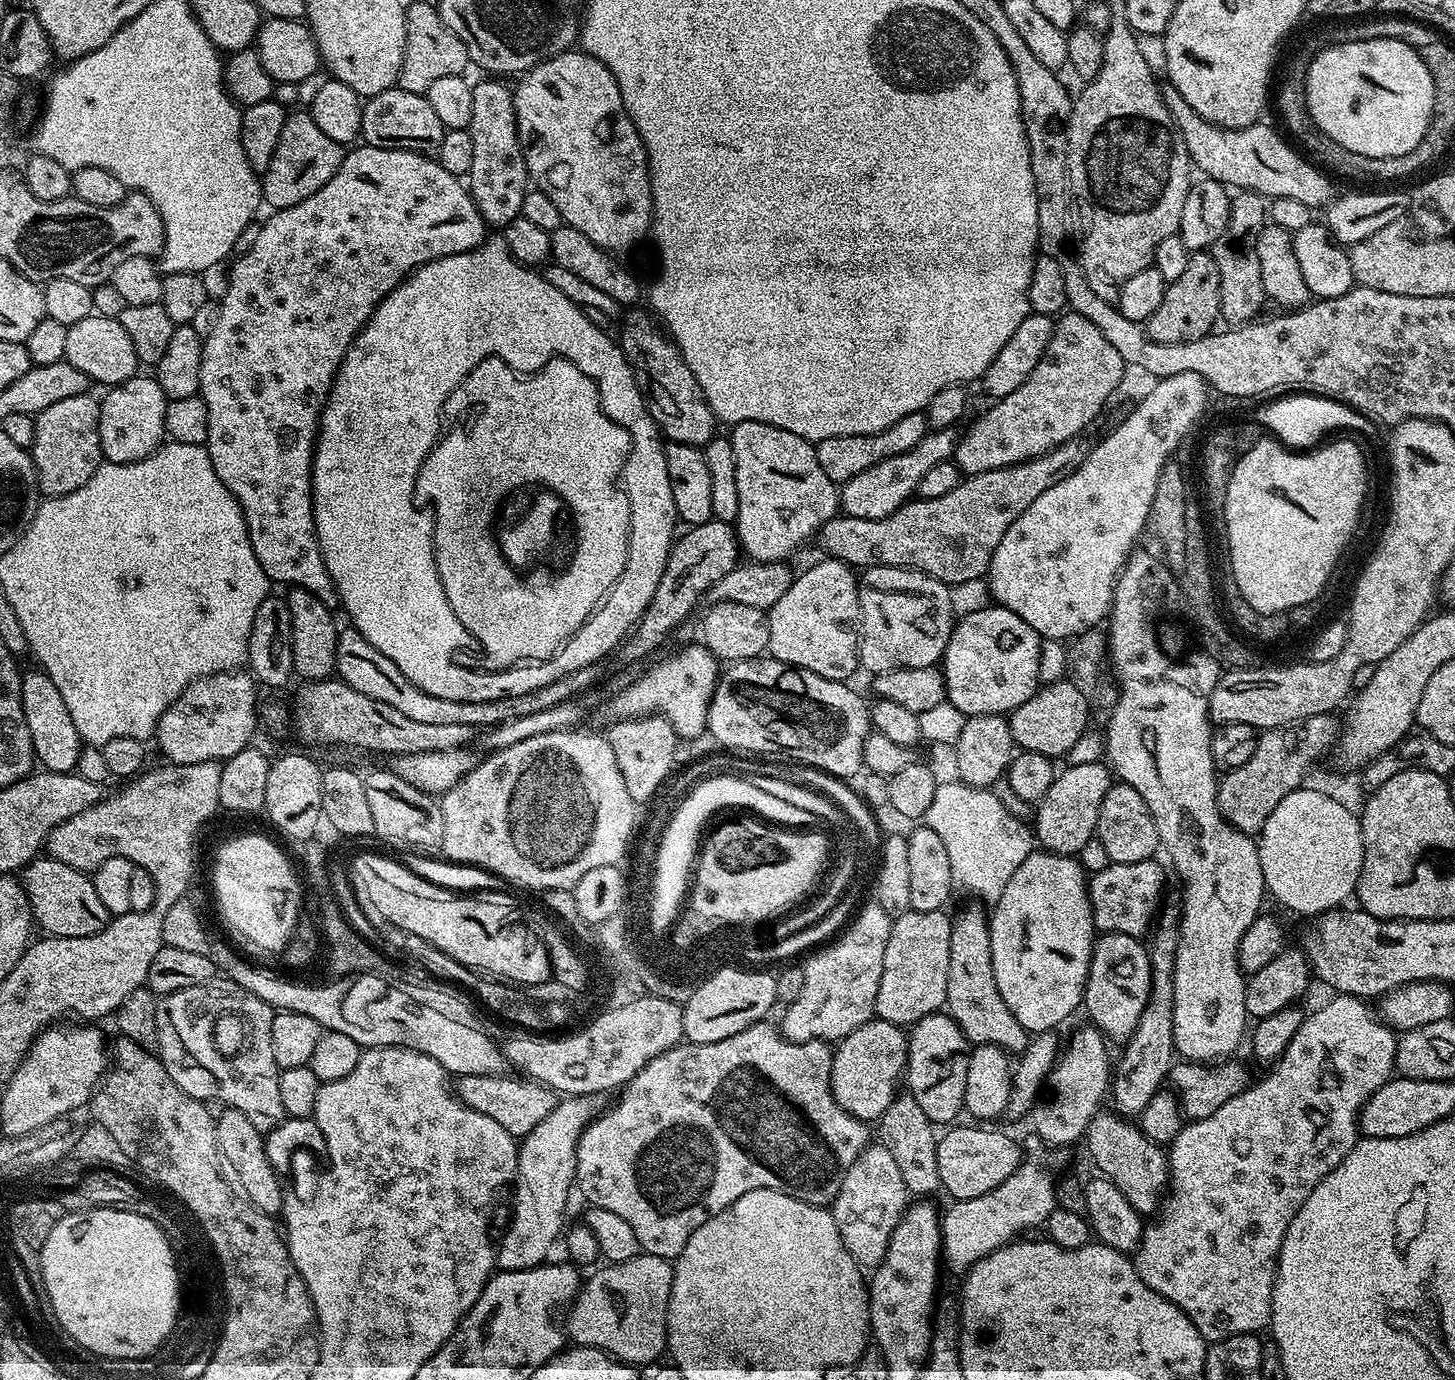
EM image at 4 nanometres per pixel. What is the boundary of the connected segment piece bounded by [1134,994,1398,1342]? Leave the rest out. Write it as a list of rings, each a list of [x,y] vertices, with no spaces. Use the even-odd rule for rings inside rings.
[[[1336,994],[1321,1006],[1317,1012],[1309,1011],[1305,1015],[1301,1028],[1294,1034],[1285,1052],[1279,1060],[1271,1065],[1269,1076],[1264,1076],[1260,1081],[1249,1083],[1242,1094],[1230,1098],[1230,1102],[1222,1102],[1210,1118],[1193,1120],[1185,1123],[1181,1128],[1178,1138],[1174,1138],[1168,1153],[1168,1178],[1170,1187],[1163,1197],[1155,1217],[1156,1224],[1149,1223],[1144,1230],[1144,1237],[1140,1240],[1140,1247],[1134,1253],[1136,1273],[1162,1298],[1174,1302],[1194,1322],[1194,1326],[1204,1335],[1205,1341],[1215,1342],[1225,1340],[1238,1334],[1260,1334],[1271,1325],[1272,1322],[1272,1295],[1274,1294],[1274,1282],[1276,1281],[1276,1263],[1280,1261],[1280,1247],[1282,1238],[1286,1238],[1286,1230],[1294,1218],[1294,1214],[1310,1198],[1314,1186],[1322,1182],[1330,1170],[1334,1170],[1350,1154],[1358,1139],[1358,1121],[1360,1111],[1364,1109],[1364,1103],[1383,1086],[1387,1080],[1393,1079],[1396,1072],[1396,1041],[1397,1033],[1389,1028],[1379,1015],[1374,1011],[1367,999],[1359,996],[1346,996]]]

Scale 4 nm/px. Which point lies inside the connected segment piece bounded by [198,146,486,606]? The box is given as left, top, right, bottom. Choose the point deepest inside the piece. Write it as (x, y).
(298, 296)

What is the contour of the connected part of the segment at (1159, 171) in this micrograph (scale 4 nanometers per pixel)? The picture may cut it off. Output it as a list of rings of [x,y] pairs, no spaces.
[[[1116,14],[1112,17],[1112,24],[1104,36],[1104,57],[1102,58],[1102,70],[1093,80],[1087,81],[1083,85],[1080,96],[1078,95],[1072,102],[1072,113],[1068,119],[1068,190],[1071,203],[1074,205],[1074,216],[1080,219],[1080,241],[1074,244],[1074,260],[1079,264],[1082,274],[1086,274],[1086,282],[1098,298],[1116,302],[1120,299],[1120,288],[1126,282],[1126,278],[1134,278],[1138,270],[1146,270],[1153,267],[1158,242],[1162,238],[1170,238],[1177,235],[1180,231],[1180,219],[1182,218],[1182,206],[1186,202],[1186,194],[1190,177],[1188,177],[1188,168],[1190,161],[1188,151],[1184,145],[1182,134],[1176,128],[1176,119],[1170,114],[1170,110],[1164,101],[1164,94],[1161,85],[1156,85],[1157,77],[1152,72],[1150,66],[1138,50],[1137,33],[1133,32],[1128,21],[1123,15]]]

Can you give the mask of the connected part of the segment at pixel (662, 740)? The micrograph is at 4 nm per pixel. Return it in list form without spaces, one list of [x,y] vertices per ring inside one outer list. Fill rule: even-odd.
[[[650,715],[639,716],[633,720],[617,720],[609,723],[606,735],[610,742],[610,750],[614,750],[614,759],[618,761],[618,770],[622,774],[622,782],[626,782],[626,791],[637,806],[647,805],[656,797],[656,791],[664,784],[664,781],[673,775],[672,768],[677,767],[675,760],[675,748],[678,745],[676,731],[665,716]]]

